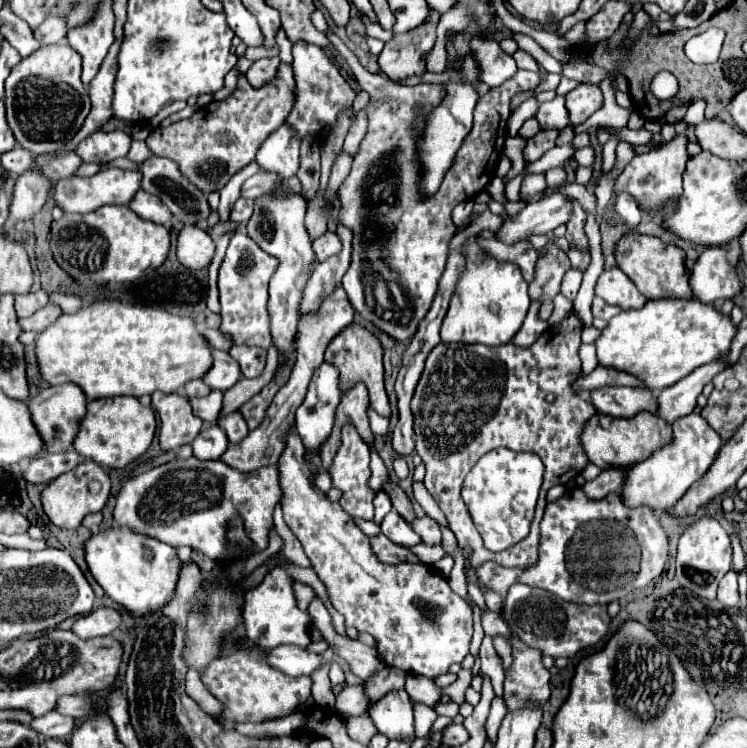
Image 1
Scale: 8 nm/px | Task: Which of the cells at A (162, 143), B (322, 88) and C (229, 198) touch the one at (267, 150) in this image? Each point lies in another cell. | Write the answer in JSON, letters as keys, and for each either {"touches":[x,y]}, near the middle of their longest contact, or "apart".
{"A":{"touches":[265,139]},"B":{"touches":[292,131]},"C":{"touches":[258,164]}}

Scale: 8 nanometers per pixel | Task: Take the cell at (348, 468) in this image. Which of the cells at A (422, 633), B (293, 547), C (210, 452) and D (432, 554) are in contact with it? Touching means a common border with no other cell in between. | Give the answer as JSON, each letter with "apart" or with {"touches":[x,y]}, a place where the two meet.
{"A":{"touches":[345,510]},"B":"apart","C":"apart","D":"apart"}

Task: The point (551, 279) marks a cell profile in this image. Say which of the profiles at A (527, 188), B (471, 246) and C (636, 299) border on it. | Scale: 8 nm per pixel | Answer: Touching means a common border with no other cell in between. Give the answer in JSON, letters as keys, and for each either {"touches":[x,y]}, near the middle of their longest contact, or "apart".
{"A":"apart","B":{"touches":[528,292]},"C":"apart"}

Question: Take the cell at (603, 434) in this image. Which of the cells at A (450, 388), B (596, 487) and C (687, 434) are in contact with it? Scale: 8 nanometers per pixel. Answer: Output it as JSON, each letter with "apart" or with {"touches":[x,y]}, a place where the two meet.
{"A":{"touches":[580,438]},"B":{"touches":[614,467]},"C":{"touches":[655,450]}}

